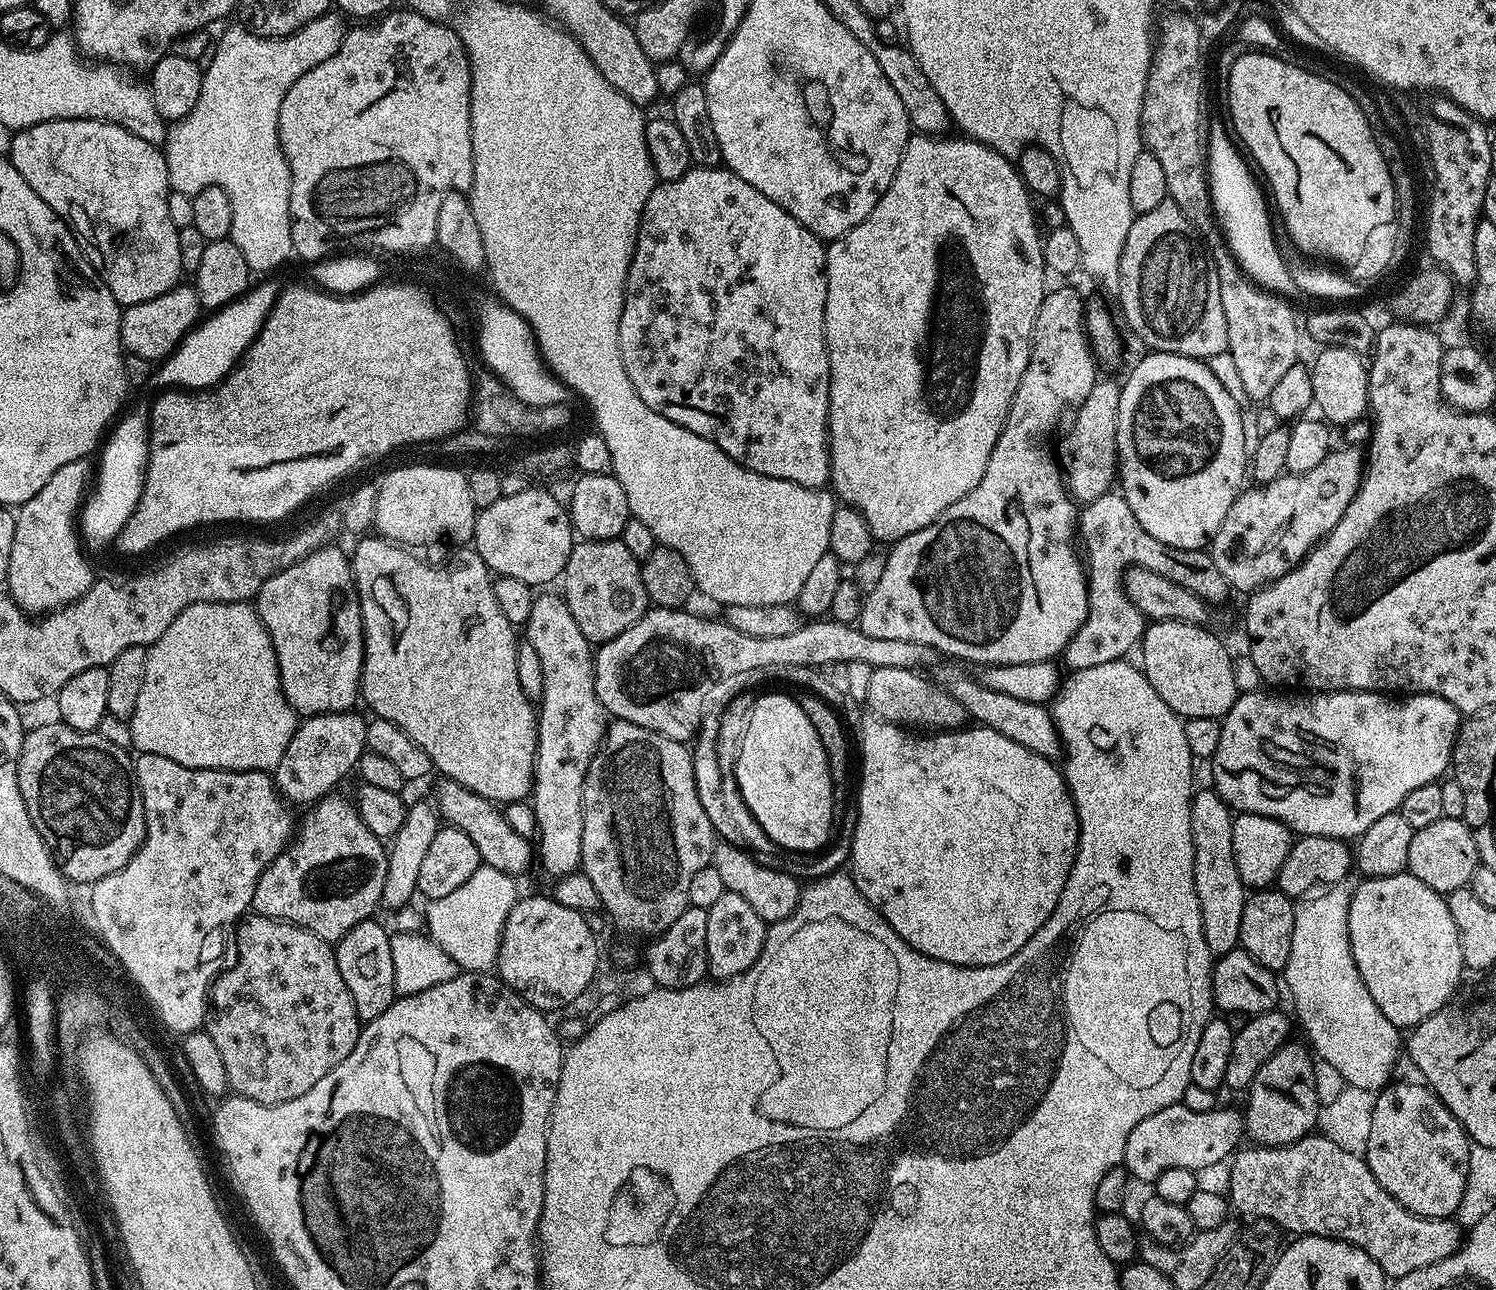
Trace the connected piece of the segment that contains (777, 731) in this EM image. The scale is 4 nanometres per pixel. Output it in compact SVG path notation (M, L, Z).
M757 695L744 725L736 762L738 790L775 847L816 854L828 843L832 821L832 771L826 750L795 695Z

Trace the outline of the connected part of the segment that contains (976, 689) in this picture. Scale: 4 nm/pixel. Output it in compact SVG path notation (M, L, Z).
M964 674L950 675L947 682L944 682L944 686L948 694L966 709L969 717L977 725L994 730L1018 742L1018 746L1026 746L1026 750L1045 756L1048 760L1055 761L1061 755L1060 735L1056 724L1052 721L1052 713L1045 705L1022 702L1022 698L1013 698L1010 694L990 690L975 677L970 678Z

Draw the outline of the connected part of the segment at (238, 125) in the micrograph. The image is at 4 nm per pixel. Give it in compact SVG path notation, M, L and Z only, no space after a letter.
M336 10L325 12L323 16L314 18L314 22L288 36L260 36L243 26L226 29L220 36L220 42L215 45L216 53L210 68L203 71L202 90L194 110L186 114L186 118L175 121L168 129L168 137L164 139L162 151L166 158L171 191L194 197L198 190L206 190L206 186L218 186L226 190L230 208L234 210L230 238L234 246L242 250L242 258L246 258L249 273L272 274L275 268L293 259L290 214L292 175L284 152L280 149L278 110L282 110L282 98L286 98L286 90L290 90L290 86L294 86L294 82L298 82L306 70L314 70L314 66L326 62L326 58L338 54L338 46L342 46L345 31L345 17Z

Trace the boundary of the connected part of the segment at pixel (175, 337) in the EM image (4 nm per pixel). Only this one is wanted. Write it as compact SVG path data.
M179 284L148 303L127 305L121 313L121 347L129 355L153 362L161 361L170 356L186 334L192 330L199 319L199 312L202 312L202 305L197 298L195 287L186 284Z

